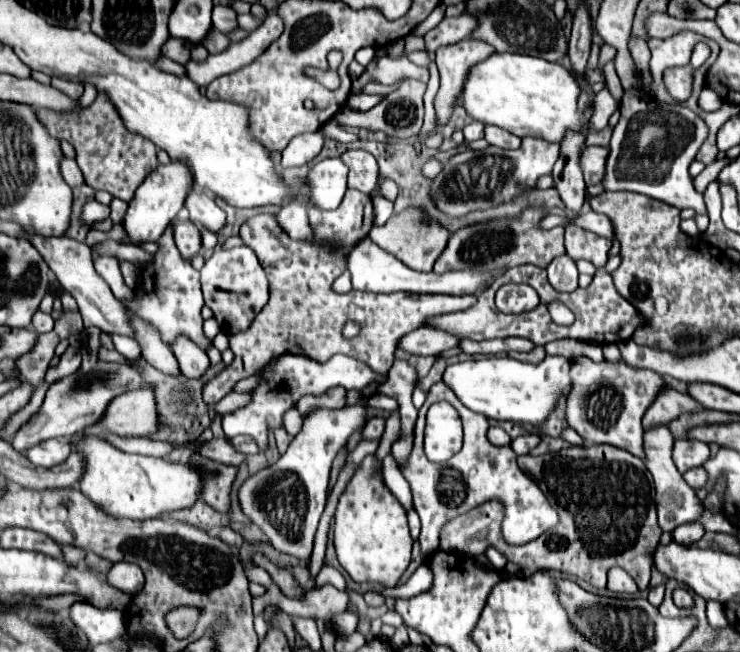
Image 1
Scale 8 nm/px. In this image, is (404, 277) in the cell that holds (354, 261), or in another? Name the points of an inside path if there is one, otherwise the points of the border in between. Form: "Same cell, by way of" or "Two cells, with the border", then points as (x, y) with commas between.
Same cell, by way of (379, 270)

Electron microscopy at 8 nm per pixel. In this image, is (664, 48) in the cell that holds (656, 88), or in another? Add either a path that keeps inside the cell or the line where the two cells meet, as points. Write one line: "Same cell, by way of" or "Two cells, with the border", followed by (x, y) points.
Same cell, by way of (657, 68)

